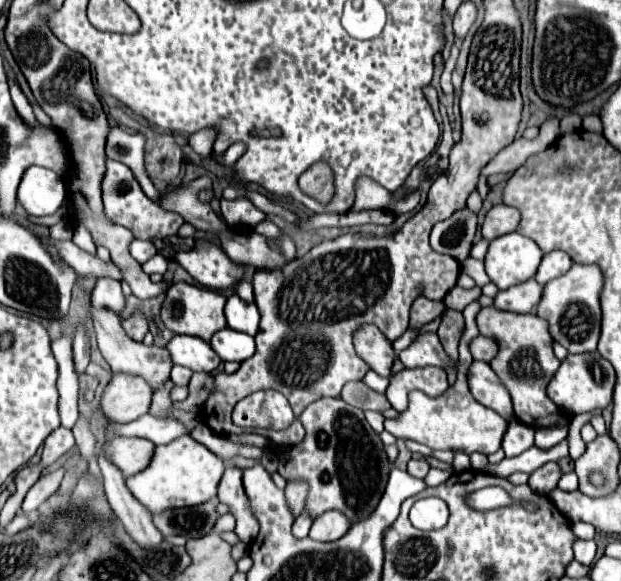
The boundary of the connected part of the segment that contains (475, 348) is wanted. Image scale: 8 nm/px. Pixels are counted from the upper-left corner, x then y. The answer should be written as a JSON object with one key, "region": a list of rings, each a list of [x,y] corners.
{"region":[[[478,336],[470,342],[470,352],[474,356],[474,360],[482,360],[482,362],[492,362],[498,354],[498,344],[492,338],[486,336]]]}

